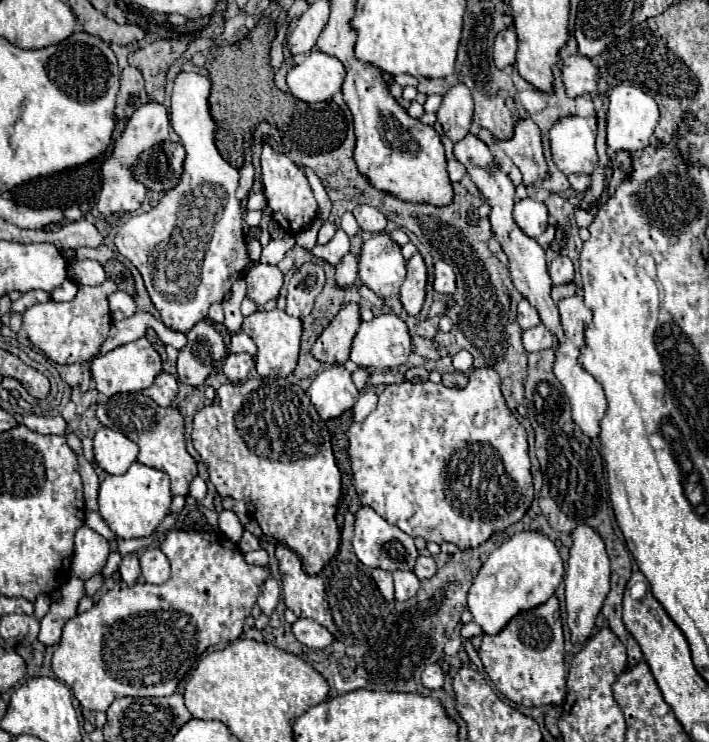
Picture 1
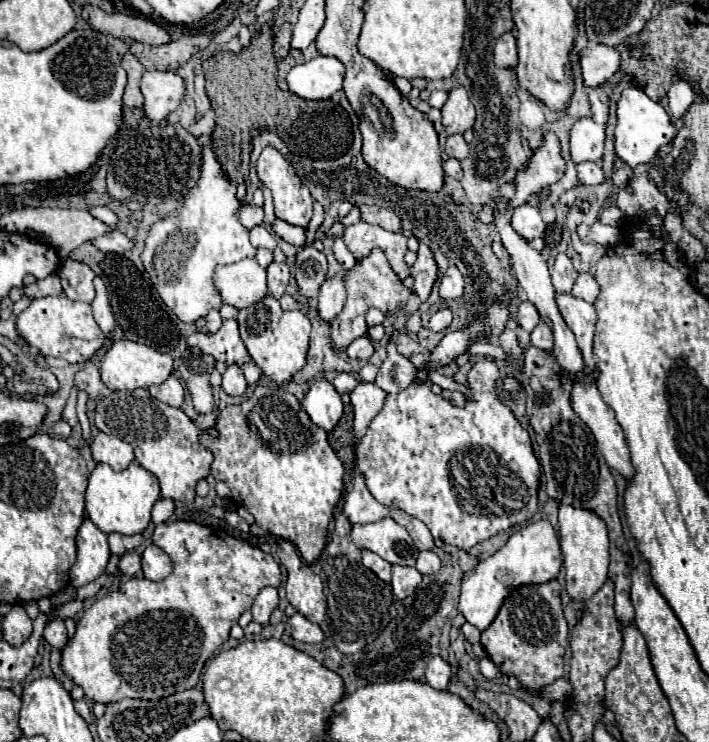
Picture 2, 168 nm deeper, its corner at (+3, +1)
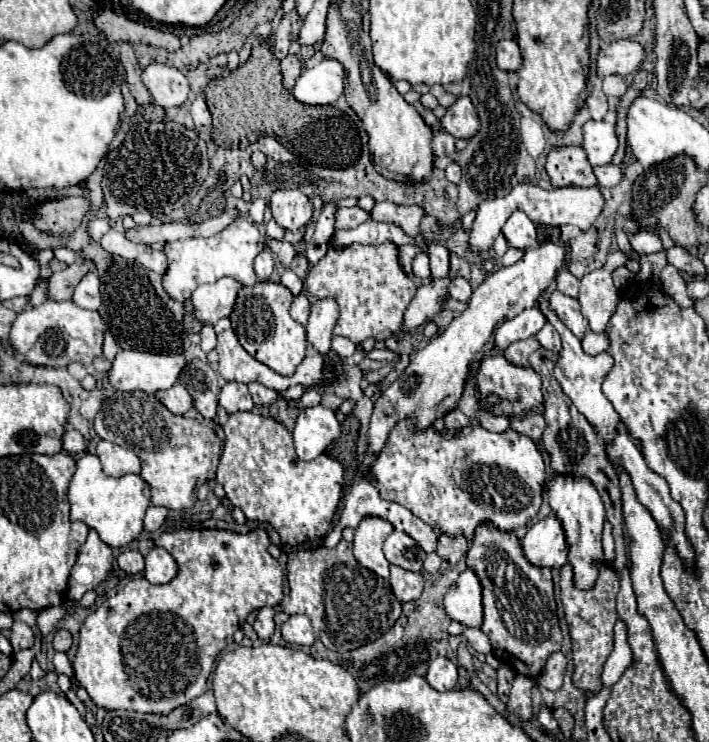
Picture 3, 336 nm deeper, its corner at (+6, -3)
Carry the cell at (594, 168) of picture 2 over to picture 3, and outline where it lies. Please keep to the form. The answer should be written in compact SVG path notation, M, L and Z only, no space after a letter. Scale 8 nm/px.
M602 165L602 167L594 167L594 175L598 179L598 185L604 187L604 189L610 189L614 185L620 183L622 179L622 173L624 173L624 165Z

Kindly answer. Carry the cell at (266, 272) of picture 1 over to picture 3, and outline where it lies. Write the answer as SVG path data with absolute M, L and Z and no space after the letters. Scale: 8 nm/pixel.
M222 277L216 283L200 285L194 295L194 317L202 323L216 323L222 317L228 317L234 309L234 299L238 299L238 291L242 283L234 277Z

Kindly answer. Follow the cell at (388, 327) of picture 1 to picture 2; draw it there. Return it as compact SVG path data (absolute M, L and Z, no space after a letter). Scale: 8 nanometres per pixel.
M367 335L355 339L355 341L345 349L345 353L349 355L349 359L369 359L369 357L373 355L373 351L375 351L373 341L371 341Z

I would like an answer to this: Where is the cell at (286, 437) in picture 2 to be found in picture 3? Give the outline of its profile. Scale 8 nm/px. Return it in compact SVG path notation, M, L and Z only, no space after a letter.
M252 411L230 413L222 429L226 439L216 481L224 487L230 503L240 507L250 521L270 523L282 543L298 545L312 537L324 537L342 497L342 465L328 455L312 461L298 459L292 433L268 415Z

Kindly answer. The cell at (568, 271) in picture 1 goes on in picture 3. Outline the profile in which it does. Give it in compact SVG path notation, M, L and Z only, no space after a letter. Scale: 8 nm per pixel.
M560 269L556 275L556 289L568 297L578 297L578 285L580 281L568 271L568 269Z

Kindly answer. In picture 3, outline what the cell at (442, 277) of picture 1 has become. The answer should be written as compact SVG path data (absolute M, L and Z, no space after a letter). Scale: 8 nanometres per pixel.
M454 277L452 281L450 281L450 287L448 287L448 295L452 297L452 299L458 299L458 301L468 301L470 299L470 295L472 295L472 287L470 287L470 283L464 279L464 277Z

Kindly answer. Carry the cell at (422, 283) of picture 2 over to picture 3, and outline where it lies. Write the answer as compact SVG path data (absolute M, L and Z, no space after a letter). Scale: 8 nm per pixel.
M438 243L428 245L428 259L430 259L430 273L432 279L444 279L448 275L448 249Z

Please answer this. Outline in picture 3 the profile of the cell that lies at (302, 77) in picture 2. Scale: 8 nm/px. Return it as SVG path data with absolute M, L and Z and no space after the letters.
M324 59L296 77L292 95L306 105L332 105L342 95L344 77L344 67L336 59Z

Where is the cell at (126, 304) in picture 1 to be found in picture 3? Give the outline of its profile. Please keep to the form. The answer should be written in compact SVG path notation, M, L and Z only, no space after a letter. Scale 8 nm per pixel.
M88 271L80 283L74 287L74 295L72 295L72 301L78 305L78 307L84 307L84 309L98 309L102 305L102 299L100 299L100 279L98 279L98 273L96 271Z

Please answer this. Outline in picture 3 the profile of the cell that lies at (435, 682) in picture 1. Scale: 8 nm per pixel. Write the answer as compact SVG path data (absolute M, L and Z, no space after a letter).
M436 657L434 661L430 661L426 681L430 683L432 689L450 691L450 689L454 689L456 679L458 679L458 671L456 671L456 665L450 659Z

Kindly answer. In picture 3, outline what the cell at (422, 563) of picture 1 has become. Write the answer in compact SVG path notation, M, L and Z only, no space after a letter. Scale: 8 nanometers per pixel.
M430 553L430 555L424 559L424 569L422 569L422 571L434 575L434 573L438 573L440 563L442 563L442 559L438 557L438 553Z

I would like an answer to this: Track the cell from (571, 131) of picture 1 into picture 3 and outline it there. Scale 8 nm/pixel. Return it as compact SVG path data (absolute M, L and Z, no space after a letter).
M586 121L582 147L584 147L588 163L592 167L608 165L618 147L614 125L606 123L606 121Z

